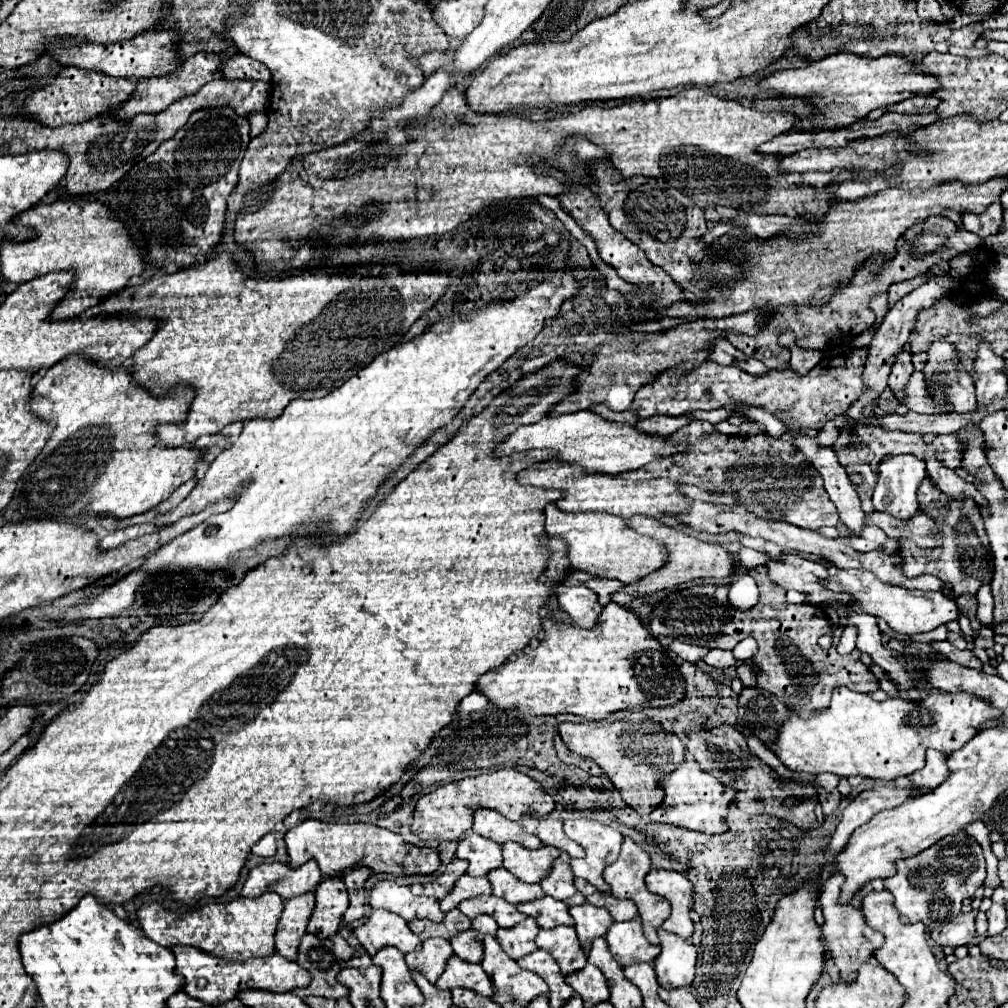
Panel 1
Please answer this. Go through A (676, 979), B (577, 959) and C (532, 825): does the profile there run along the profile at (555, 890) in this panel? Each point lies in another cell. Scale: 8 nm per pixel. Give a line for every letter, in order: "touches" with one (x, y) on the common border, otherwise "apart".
A: apart
B: apart
C: touches (566, 853)

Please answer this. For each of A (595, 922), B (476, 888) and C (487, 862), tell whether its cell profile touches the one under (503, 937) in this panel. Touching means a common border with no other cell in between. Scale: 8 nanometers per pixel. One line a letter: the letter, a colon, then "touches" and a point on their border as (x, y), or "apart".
A: apart
B: apart
C: apart

